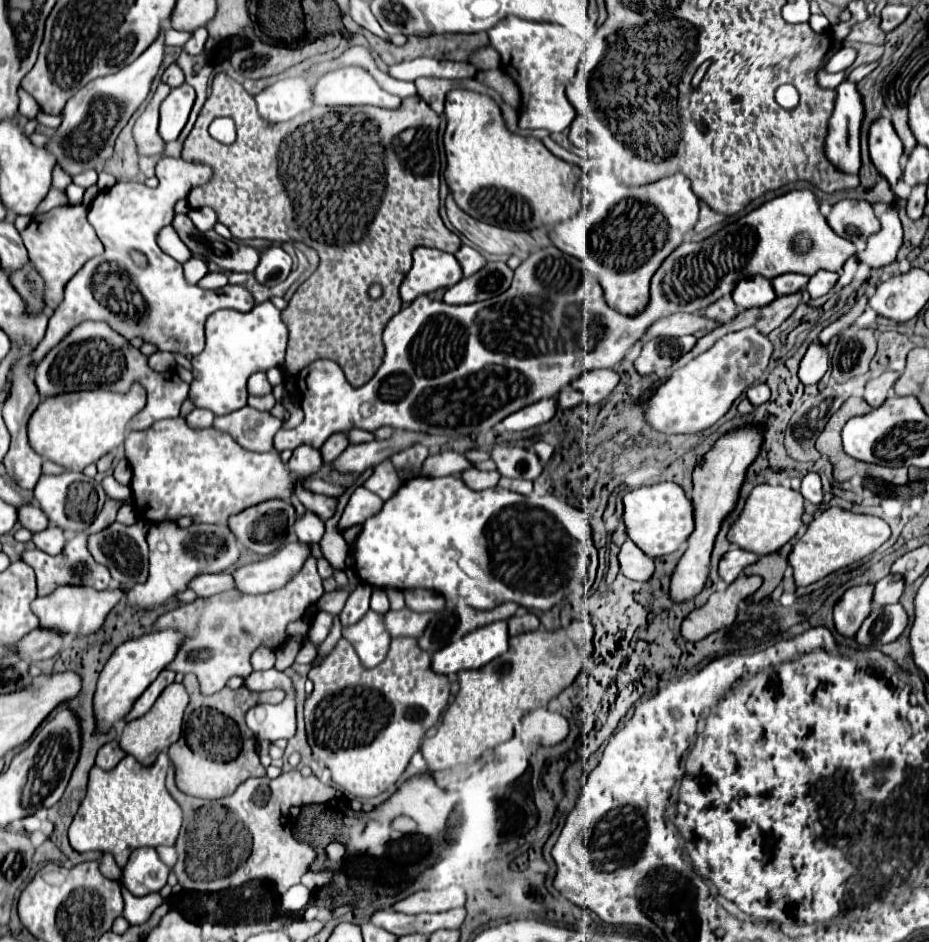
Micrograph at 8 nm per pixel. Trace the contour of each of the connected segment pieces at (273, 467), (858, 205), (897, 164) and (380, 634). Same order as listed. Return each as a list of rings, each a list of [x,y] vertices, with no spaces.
[[[185,418],[161,420],[151,428],[141,432],[129,432],[125,438],[125,456],[131,464],[131,490],[135,496],[137,514],[149,522],[179,520],[181,516],[191,516],[195,522],[207,524],[227,524],[231,514],[237,514],[249,506],[271,498],[289,498],[293,492],[295,478],[289,468],[281,462],[279,452],[251,452],[239,446],[229,434],[215,428],[193,430],[187,426]]]
[[[841,200],[833,206],[827,216],[829,226],[841,238],[851,242],[867,240],[871,234],[881,230],[881,224],[867,200]]]
[[[877,118],[869,128],[869,154],[881,176],[889,180],[891,186],[901,178],[901,156],[903,146],[889,118]]]
[[[369,610],[357,624],[343,628],[343,638],[347,638],[357,650],[365,666],[377,666],[389,648],[389,634],[383,626],[383,616]]]

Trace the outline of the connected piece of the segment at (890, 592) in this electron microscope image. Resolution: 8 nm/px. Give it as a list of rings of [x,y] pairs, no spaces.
[[[889,574],[875,584],[873,602],[877,602],[879,606],[887,606],[887,604],[899,602],[901,594],[903,594],[903,580],[899,576]]]

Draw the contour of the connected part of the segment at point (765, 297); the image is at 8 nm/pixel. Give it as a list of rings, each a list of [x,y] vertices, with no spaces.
[[[761,276],[741,280],[735,286],[731,296],[739,308],[759,308],[759,306],[767,306],[769,302],[775,300],[775,292],[773,292],[771,282]]]

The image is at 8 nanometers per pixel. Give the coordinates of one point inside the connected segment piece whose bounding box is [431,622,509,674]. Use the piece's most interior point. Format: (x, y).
(482, 645)

